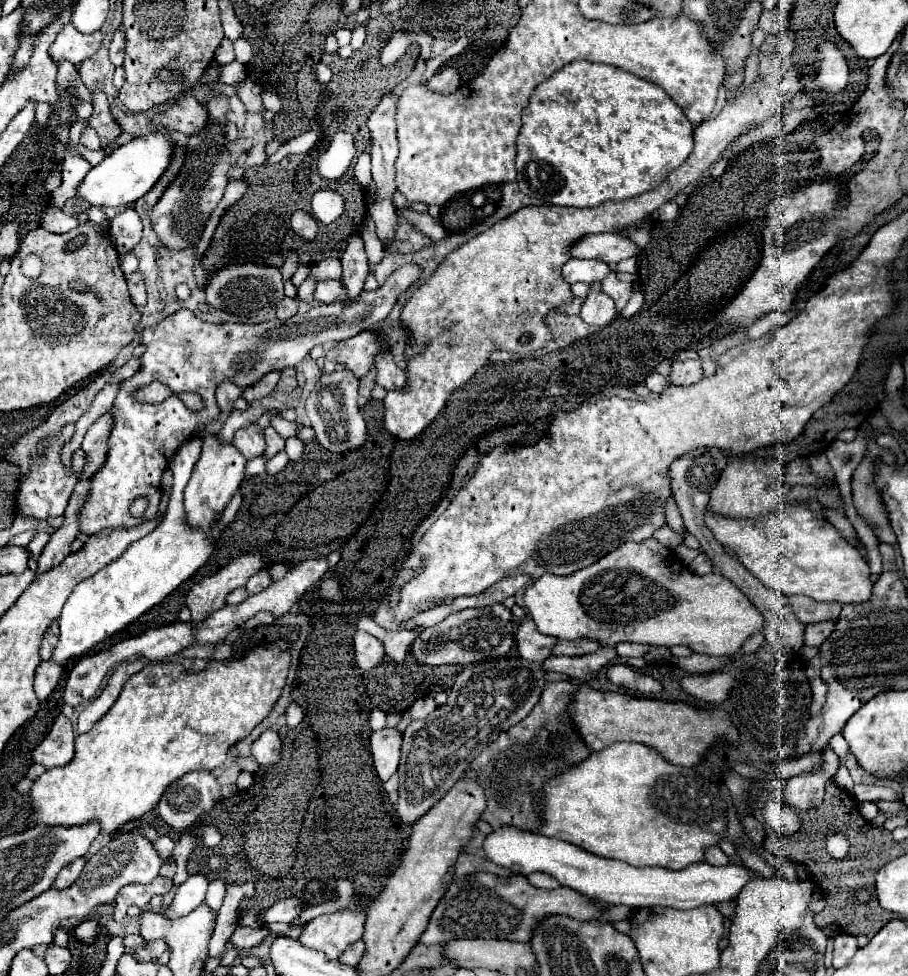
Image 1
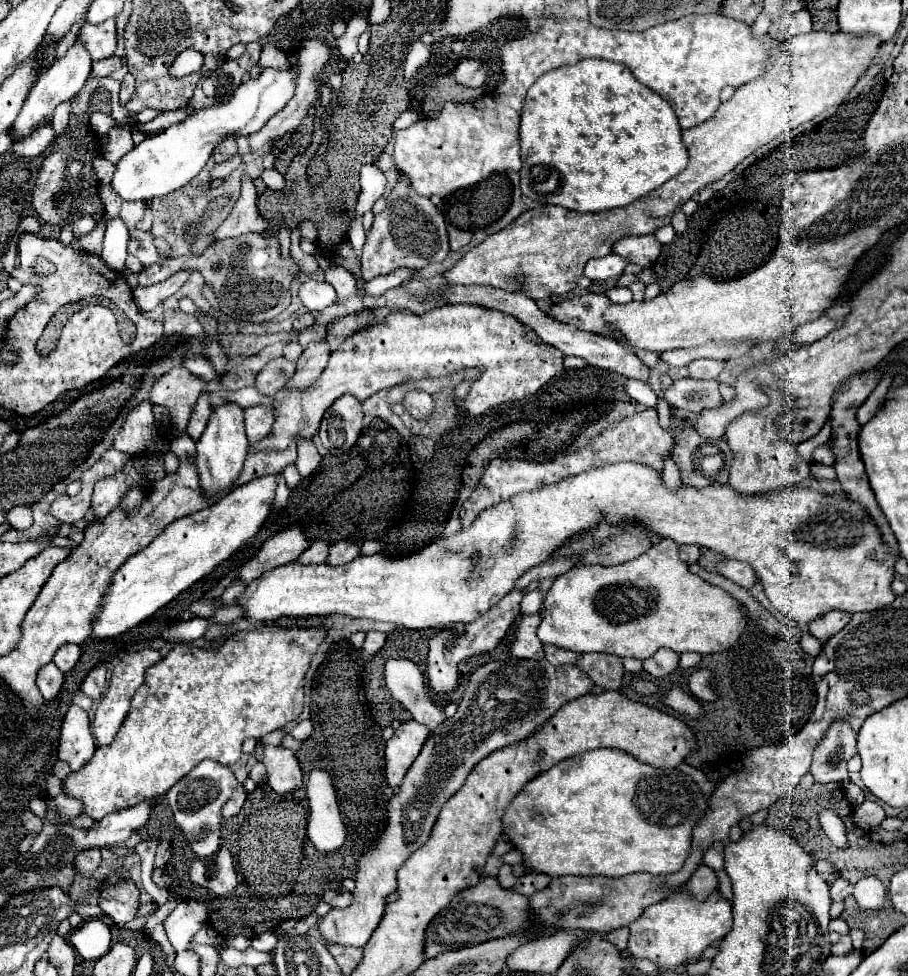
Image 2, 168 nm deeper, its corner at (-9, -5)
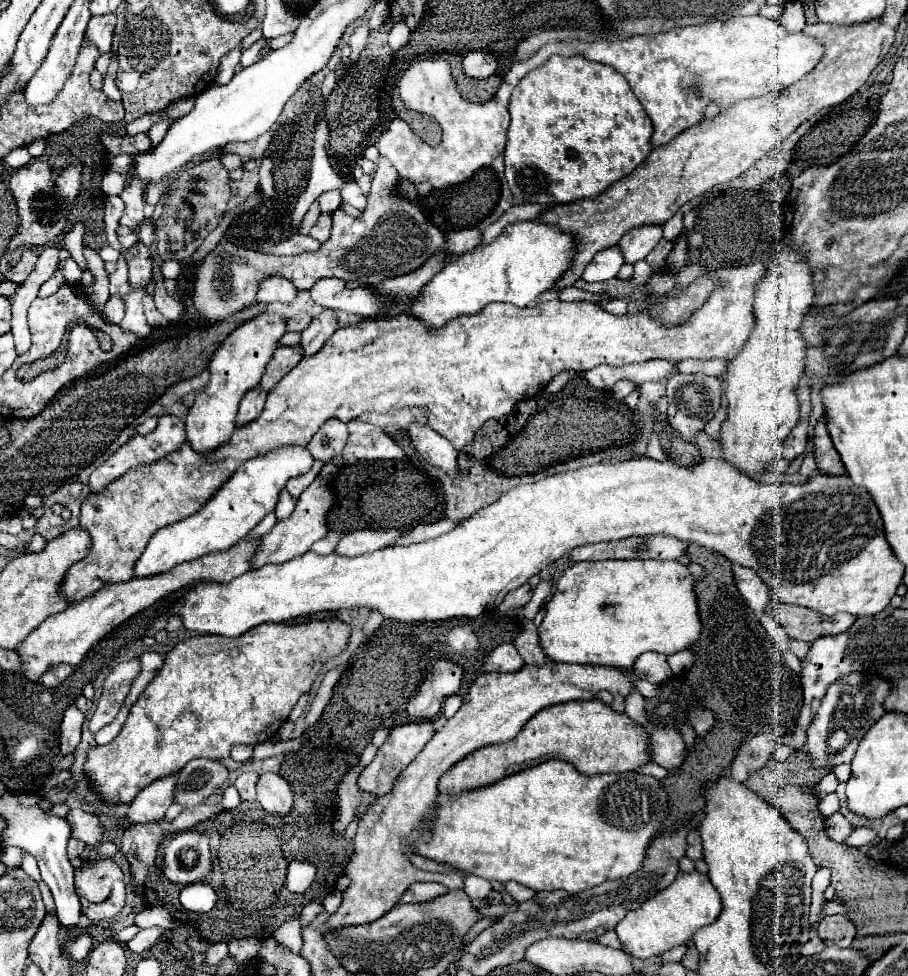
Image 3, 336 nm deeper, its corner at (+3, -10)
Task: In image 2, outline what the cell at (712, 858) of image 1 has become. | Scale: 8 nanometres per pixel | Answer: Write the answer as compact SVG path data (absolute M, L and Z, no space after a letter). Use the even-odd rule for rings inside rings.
M712 844L706 854L704 854L704 864L708 864L714 870L722 870L724 868L724 844Z

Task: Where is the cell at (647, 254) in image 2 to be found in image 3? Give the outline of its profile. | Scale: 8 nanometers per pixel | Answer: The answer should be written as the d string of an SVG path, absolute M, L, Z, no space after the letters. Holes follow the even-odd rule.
M636 227L620 239L620 249L626 263L636 263L644 259L662 239L662 227Z

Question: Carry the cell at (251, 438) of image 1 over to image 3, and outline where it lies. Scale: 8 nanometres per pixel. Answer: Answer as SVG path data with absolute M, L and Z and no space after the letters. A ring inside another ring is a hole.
M260 385L252 391L246 391L244 399L240 401L240 409L238 409L238 417L236 417L238 427L246 425L248 421L254 421L262 413L262 407L266 403L266 395L268 393Z

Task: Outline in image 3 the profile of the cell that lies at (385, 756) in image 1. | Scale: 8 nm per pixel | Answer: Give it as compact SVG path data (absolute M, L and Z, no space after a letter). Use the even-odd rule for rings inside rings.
M418 721L418 723L406 723L406 725L394 727L390 731L388 739L384 741L384 745L378 749L374 761L360 773L360 777L358 777L360 791L374 793L376 797L384 797L394 787L394 781L404 771L404 767L408 767L408 763L412 763L412 759L422 751L422 747L432 739L434 733L436 733L436 729L434 729L432 721Z

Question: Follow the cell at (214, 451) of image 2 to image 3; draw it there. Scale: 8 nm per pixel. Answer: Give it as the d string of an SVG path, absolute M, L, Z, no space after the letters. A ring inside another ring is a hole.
M262 313L246 323L242 323L240 327L236 327L226 339L224 343L216 349L208 371L210 371L210 381L208 385L196 395L194 405L188 411L186 417L186 433L188 433L188 441L194 447L194 451L198 453L210 453L214 451L218 445L226 443L236 427L236 413L238 413L238 403L244 397L246 391L254 389L262 375L264 369L268 365L268 361L272 359L278 341L282 339L282 335L286 333L286 317L276 315L276 313Z

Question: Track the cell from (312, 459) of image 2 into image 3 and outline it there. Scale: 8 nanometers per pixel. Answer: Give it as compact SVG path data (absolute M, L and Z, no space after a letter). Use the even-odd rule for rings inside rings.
M316 461L314 465L312 465L312 469L306 473L306 475L302 475L302 477L294 477L294 479L290 479L288 483L286 483L286 489L290 491L290 495L294 497L294 499L298 499L300 497L300 493L316 479L316 475L320 473L320 463Z

